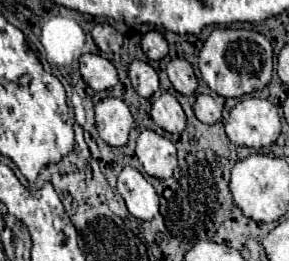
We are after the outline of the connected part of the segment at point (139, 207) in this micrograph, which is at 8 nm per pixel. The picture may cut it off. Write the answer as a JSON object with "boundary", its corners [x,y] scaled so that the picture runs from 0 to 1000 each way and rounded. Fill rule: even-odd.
{"boundary":[[[439,636],[419,651],[405,736],[433,766],[446,812],[481,843],[522,843],[550,812],[550,751],[474,644]]]}

